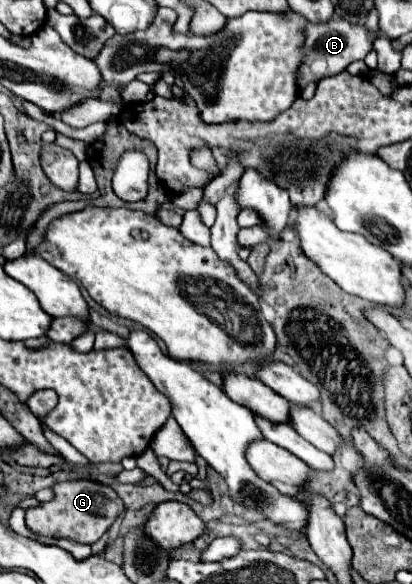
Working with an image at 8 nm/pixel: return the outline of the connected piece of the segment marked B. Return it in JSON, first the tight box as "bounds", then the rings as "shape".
{"bounds":[297,18,385,88],"shape":[[[331,18],[329,22],[321,24],[307,24],[307,42],[305,42],[305,64],[297,76],[299,88],[305,88],[313,80],[321,80],[327,76],[335,76],[343,72],[351,62],[363,60],[373,50],[373,40],[385,36],[381,30],[369,32],[363,24],[351,24],[345,18]]]}

